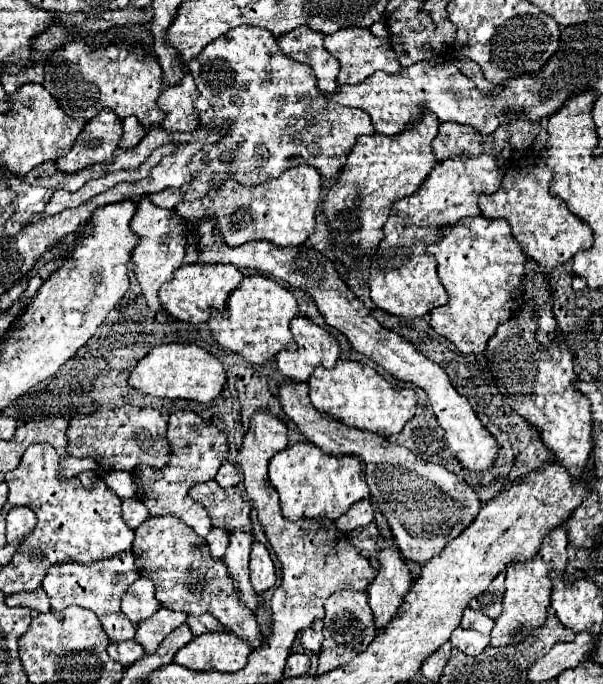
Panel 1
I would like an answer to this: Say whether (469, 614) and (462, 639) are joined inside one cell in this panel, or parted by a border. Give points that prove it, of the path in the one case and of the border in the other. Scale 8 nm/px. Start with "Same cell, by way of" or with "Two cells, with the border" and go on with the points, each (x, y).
Two cells, with the border (459, 627), (463, 628), (464, 630), (470, 629), (479, 632), (480, 634), (490, 635)

